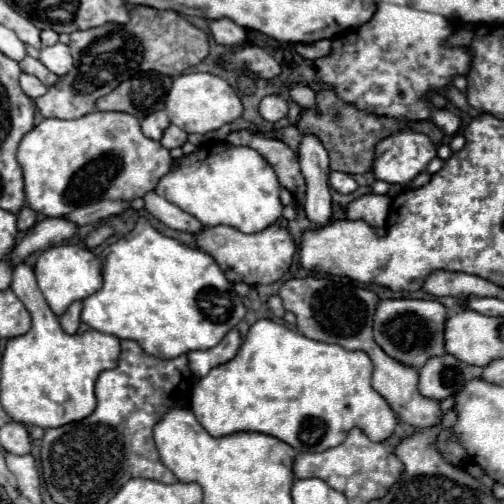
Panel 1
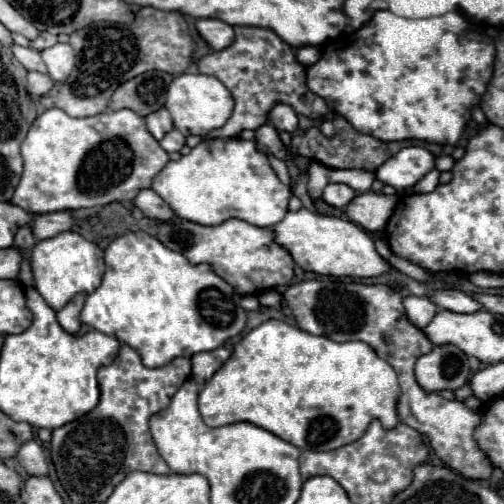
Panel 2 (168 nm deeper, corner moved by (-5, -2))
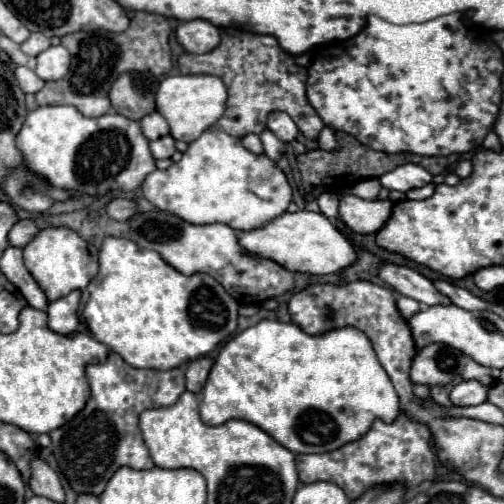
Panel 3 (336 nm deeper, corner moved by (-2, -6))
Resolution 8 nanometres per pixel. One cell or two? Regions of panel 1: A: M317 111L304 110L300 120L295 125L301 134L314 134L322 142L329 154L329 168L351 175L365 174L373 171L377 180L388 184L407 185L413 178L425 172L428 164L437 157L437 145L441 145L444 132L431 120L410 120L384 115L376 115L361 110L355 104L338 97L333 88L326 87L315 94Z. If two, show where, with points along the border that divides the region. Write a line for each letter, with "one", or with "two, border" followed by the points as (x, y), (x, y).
A: two, border (436, 145), (422, 131), (405, 126), (385, 135), (375, 144), (372, 169)

